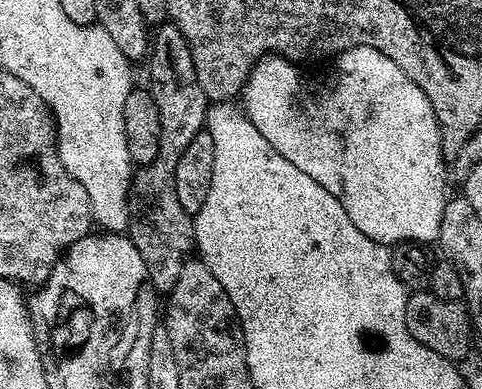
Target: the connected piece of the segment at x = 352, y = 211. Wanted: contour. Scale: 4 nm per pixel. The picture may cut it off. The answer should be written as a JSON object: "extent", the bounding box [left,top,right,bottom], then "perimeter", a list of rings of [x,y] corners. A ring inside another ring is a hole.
{"extent":[241,47,447,245],"perimeter":[[[350,47],[334,60],[335,80],[327,95],[315,100],[303,91],[303,79],[294,62],[282,55],[268,53],[251,68],[241,92],[242,110],[248,119],[285,157],[309,173],[317,185],[329,189],[349,213],[349,221],[373,241],[384,245],[396,243],[434,244],[439,238],[442,213],[447,194],[447,175],[443,172],[443,146],[439,122],[433,113],[429,97],[385,53],[372,47]]]}

